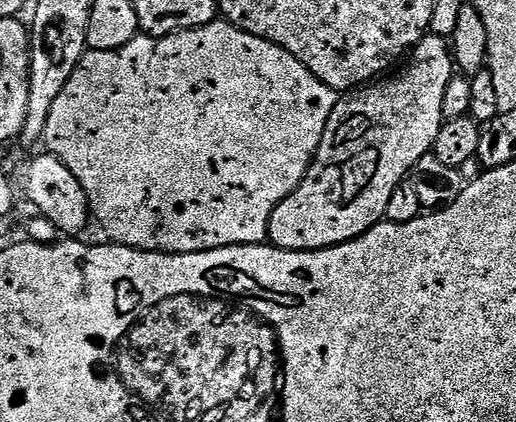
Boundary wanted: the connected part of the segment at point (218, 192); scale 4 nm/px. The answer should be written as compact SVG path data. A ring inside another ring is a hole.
M224 19L213 21L209 25L204 25L201 29L188 29L182 33L172 33L170 37L151 37L148 35L138 35L131 43L127 43L122 49L112 49L111 51L99 51L98 49L86 52L85 58L82 59L80 67L71 75L67 87L55 99L51 107L51 115L47 119L47 127L43 138L48 152L54 153L60 161L67 167L71 167L71 173L83 183L83 191L87 191L87 199L91 206L92 216L99 224L105 228L105 233L110 242L114 245L126 245L132 249L142 249L148 253L202 253L212 249L222 249L228 245L259 245L262 244L269 236L269 220L275 211L275 207L287 195L291 195L301 185L301 180L305 178L305 172L308 171L313 157L317 153L319 143L323 139L323 131L327 127L327 119L331 119L331 111L337 105L339 100L338 94L331 87L327 87L310 69L303 67L295 55L291 55L283 47L273 44L265 37L256 37L239 27L229 24Z

